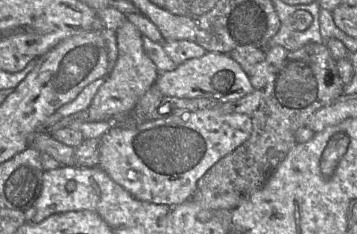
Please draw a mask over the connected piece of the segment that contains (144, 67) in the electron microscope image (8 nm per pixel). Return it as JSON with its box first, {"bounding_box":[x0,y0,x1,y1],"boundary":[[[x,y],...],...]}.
{"bounding_box":[87,18,158,122],"boundary":[[[125,18],[115,34],[118,47],[117,61],[87,108],[92,122],[106,121],[114,116],[130,114],[138,100],[154,85],[158,76],[156,66],[142,47],[141,33],[130,21]]]}

